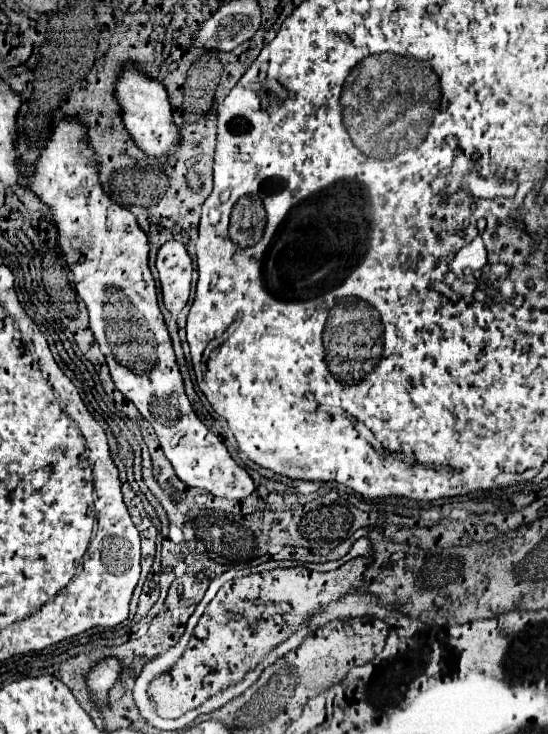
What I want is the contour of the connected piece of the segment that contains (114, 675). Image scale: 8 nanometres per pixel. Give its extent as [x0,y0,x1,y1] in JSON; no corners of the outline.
[86,658,122,706]

